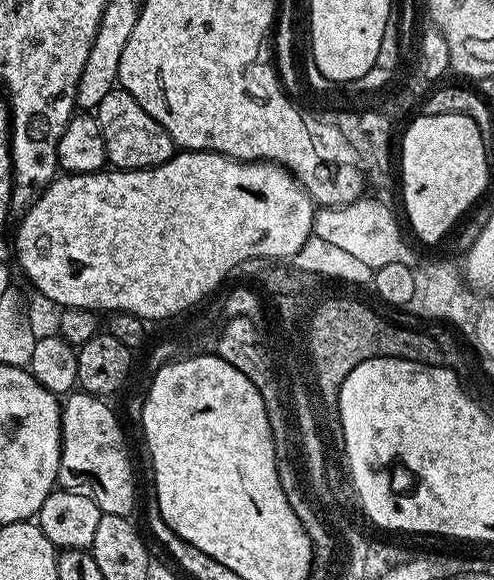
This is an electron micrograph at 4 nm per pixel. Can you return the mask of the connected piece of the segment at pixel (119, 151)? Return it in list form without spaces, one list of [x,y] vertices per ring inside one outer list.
[[[116,85],[105,98],[99,102],[97,108],[97,120],[100,131],[104,137],[107,163],[112,168],[121,171],[146,171],[148,167],[156,167],[165,161],[169,161],[176,154],[177,148],[169,133],[137,105],[137,101],[128,91]]]

